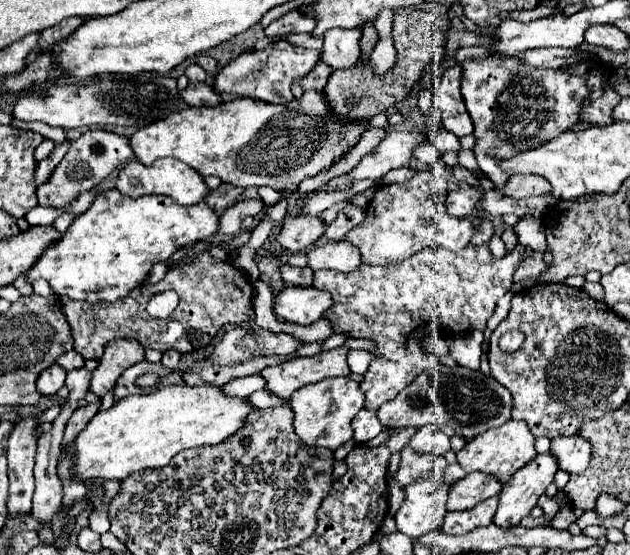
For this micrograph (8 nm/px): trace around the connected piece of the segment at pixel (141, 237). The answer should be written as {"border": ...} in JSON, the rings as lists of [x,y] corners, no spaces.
{"border":[[[108,189],[94,201],[94,205],[86,213],[74,219],[74,223],[64,233],[62,241],[50,245],[44,251],[38,263],[26,273],[26,279],[28,283],[32,283],[34,279],[44,277],[56,295],[66,295],[78,301],[88,301],[88,303],[116,301],[128,297],[132,289],[140,287],[148,279],[154,263],[166,263],[176,251],[188,247],[190,243],[214,237],[218,233],[218,223],[220,223],[218,211],[210,207],[206,201],[200,201],[190,207],[182,207],[170,201],[170,197],[130,199],[130,197],[122,197],[118,189]]]}

